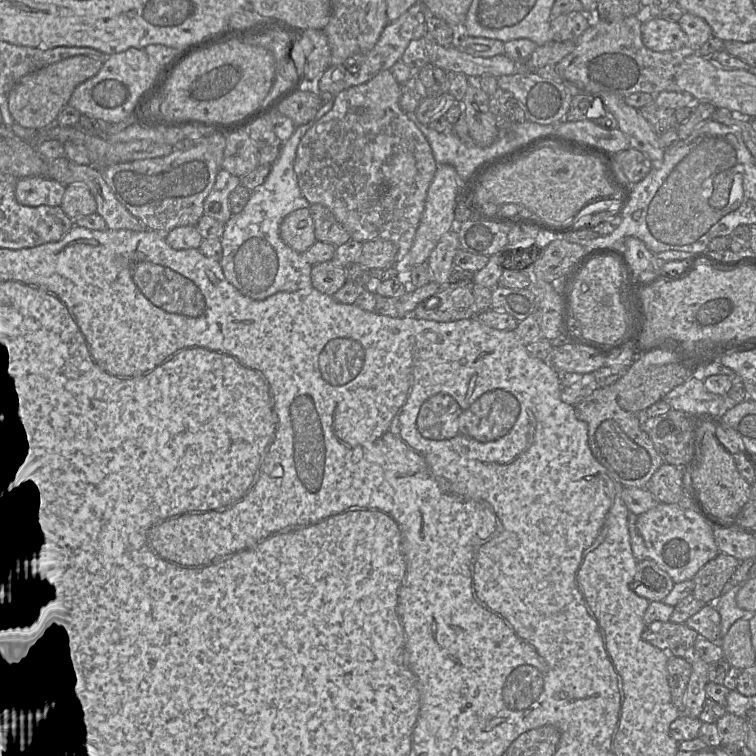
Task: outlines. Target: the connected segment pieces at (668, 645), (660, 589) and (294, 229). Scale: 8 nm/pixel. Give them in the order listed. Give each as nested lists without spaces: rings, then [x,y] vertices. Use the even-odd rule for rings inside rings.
[[[653,622],[642,632],[642,639],[670,656],[687,657],[691,653],[698,633],[685,623]]]
[[[645,559],[637,563],[637,571],[631,589],[649,602],[663,602],[671,592],[674,582],[656,562]]]
[[[309,208],[295,210],[280,224],[282,241],[297,253],[305,253],[315,242],[314,221]]]

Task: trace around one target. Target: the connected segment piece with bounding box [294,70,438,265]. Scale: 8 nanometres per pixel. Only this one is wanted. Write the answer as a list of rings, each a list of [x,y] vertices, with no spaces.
[[[383,70],[366,83],[345,89],[334,97],[334,104],[302,137],[297,147],[294,161],[294,172],[303,196],[310,204],[320,204],[327,207],[336,220],[350,234],[352,240],[365,243],[371,240],[387,240],[397,247],[396,264],[403,265],[414,241],[425,208],[425,201],[430,184],[435,176],[438,164],[433,156],[432,148],[413,121],[400,106],[401,84],[397,82],[391,70]]]

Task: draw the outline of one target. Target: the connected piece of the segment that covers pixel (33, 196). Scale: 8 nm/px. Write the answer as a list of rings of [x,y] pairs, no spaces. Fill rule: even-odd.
[[[48,177],[19,178],[15,188],[17,201],[25,206],[60,206],[66,186]]]

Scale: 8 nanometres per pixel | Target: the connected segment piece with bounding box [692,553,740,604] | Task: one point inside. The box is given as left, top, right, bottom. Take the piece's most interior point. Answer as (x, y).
(709, 582)

